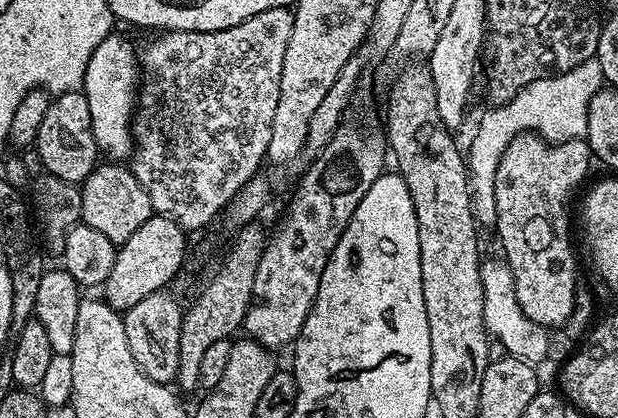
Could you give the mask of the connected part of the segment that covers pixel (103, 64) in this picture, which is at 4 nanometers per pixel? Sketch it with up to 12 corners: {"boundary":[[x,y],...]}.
{"boundary":[[119,35],[86,63],[96,148],[131,154],[138,53]]}

